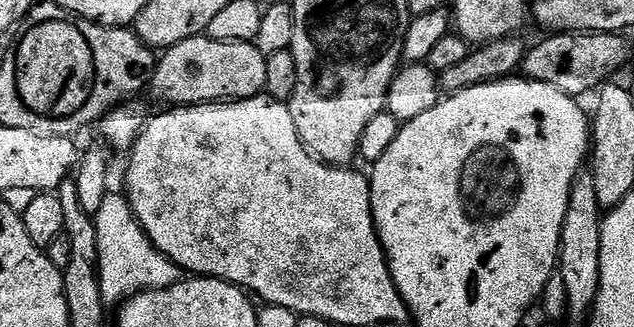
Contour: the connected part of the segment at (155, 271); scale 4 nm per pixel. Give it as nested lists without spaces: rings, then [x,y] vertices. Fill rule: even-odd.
[[[109,191],[102,202],[102,210],[94,217],[98,234],[98,266],[100,267],[100,289],[105,305],[119,306],[131,296],[150,290],[162,290],[182,279],[182,270],[170,258],[166,258],[153,246],[150,238],[136,220],[132,203],[127,195]]]

